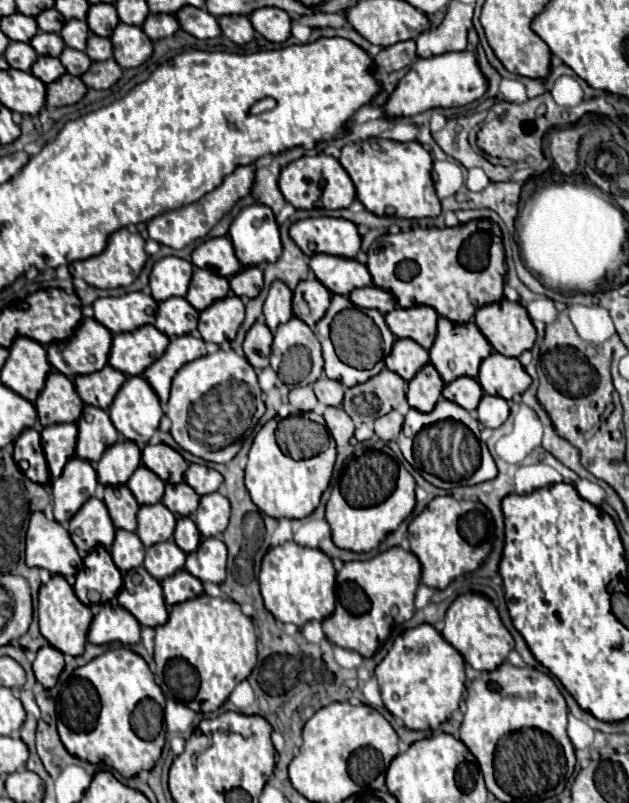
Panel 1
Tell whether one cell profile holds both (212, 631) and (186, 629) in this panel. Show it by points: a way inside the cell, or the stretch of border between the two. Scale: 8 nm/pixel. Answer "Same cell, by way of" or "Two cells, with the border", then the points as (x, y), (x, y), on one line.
Same cell, by way of (197, 639), (189, 641), (184, 630)

